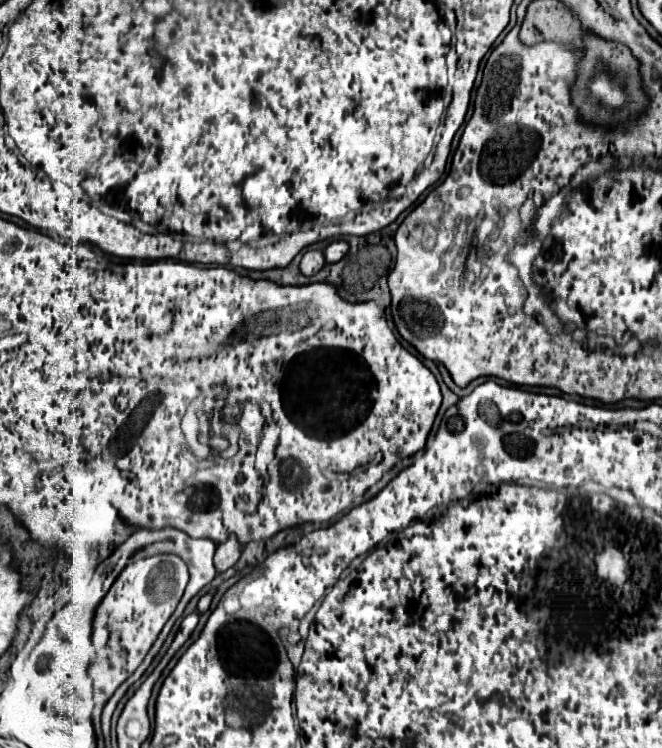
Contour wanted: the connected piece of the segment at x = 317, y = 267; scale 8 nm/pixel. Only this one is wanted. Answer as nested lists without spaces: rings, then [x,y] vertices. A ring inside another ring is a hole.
[[[308,250],[304,256],[302,256],[302,262],[300,262],[300,270],[304,276],[312,276],[316,272],[320,272],[326,264],[326,258],[324,258],[324,252],[322,250]]]

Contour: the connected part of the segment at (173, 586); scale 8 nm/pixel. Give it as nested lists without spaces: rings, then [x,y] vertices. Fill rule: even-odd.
[[[152,556],[128,564],[116,578],[104,600],[98,604],[92,620],[92,642],[96,658],[88,668],[94,686],[92,720],[100,730],[100,712],[116,688],[140,666],[162,626],[176,610],[188,584],[188,568],[176,556]]]

